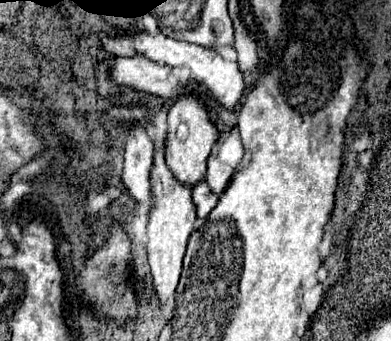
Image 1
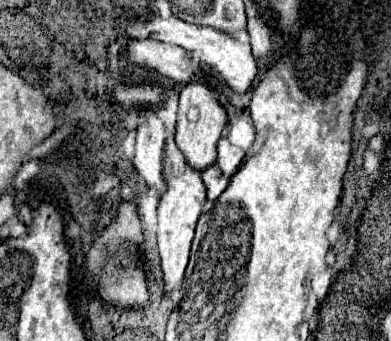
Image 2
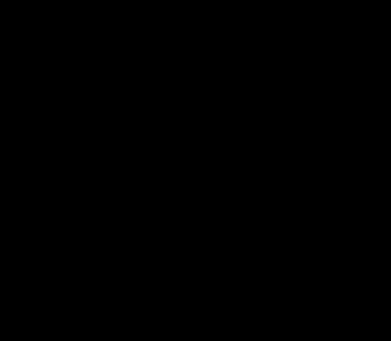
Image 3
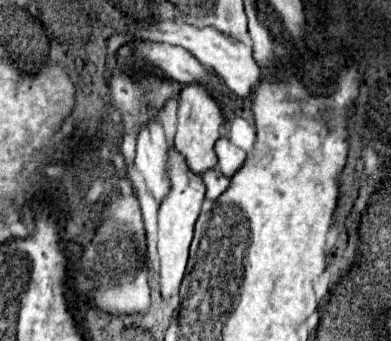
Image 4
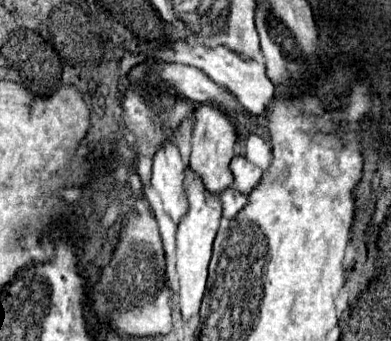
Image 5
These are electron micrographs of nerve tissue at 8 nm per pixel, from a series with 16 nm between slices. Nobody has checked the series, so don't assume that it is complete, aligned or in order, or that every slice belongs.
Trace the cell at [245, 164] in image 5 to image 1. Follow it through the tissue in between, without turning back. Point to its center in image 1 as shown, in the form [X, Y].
[218, 175]

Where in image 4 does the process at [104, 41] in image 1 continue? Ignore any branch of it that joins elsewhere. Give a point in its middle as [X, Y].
[233, 62]

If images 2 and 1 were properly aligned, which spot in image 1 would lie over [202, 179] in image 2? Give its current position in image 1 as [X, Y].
[192, 196]

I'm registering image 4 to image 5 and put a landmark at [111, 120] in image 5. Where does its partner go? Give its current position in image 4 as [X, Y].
[97, 98]

